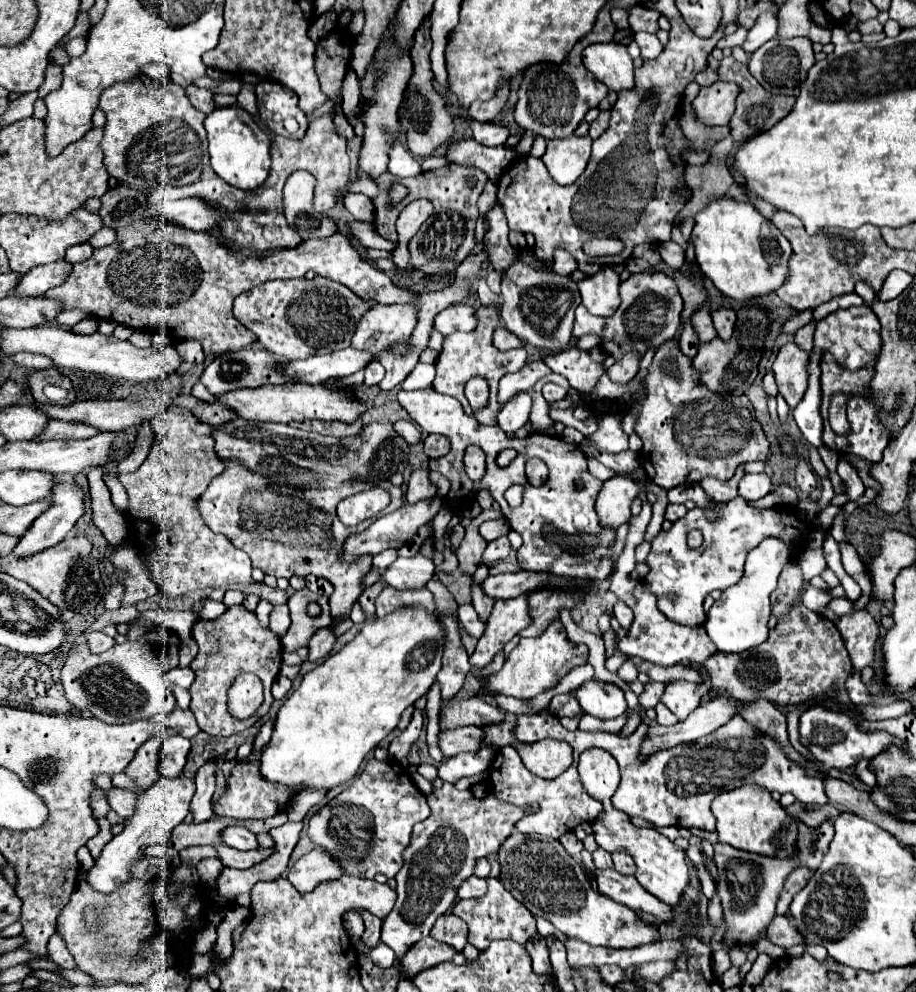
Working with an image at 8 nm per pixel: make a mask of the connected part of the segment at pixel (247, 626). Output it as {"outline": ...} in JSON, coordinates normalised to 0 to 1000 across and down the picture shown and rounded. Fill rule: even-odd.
{"outline":[[[255,610],[234,626],[216,626],[210,634],[210,640],[212,640],[218,656],[207,670],[214,678],[214,686],[207,693],[207,699],[210,699],[207,715],[214,721],[218,735],[234,743],[236,741],[249,743],[249,741],[262,739],[266,735],[273,735],[293,719],[293,715],[299,707],[295,693],[301,686],[301,682],[306,678],[306,670],[308,670],[308,650],[306,650],[301,638],[286,632],[277,618],[266,614],[264,610]],[[262,678],[277,678],[279,682],[284,682],[284,686],[288,691],[288,711],[282,713],[279,719],[266,727],[253,723],[247,715],[247,697],[251,695],[251,691],[255,689],[255,684]]]}

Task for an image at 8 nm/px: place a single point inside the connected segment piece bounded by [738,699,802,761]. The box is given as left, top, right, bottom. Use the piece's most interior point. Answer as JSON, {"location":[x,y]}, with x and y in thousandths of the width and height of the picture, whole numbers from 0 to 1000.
{"location":[834,722]}

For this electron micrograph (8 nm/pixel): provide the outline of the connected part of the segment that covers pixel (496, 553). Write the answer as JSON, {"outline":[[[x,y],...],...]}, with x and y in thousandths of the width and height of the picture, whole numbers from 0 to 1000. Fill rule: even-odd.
{"outline":[[[544,541],[544,543],[539,543],[539,545],[533,547],[533,551],[531,551],[528,559],[526,559],[526,566],[531,570],[539,570],[541,566],[552,564],[555,557],[557,557],[557,545],[555,545],[555,541]]]}

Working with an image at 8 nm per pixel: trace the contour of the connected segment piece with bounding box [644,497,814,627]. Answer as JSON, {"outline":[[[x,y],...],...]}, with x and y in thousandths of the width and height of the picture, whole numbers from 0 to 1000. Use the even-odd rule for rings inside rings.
{"outline":[[[810,501],[790,507],[784,515],[782,527],[775,527],[769,515],[758,511],[742,525],[734,527],[729,535],[721,535],[714,541],[710,559],[705,564],[705,568],[710,570],[710,578],[703,588],[718,600],[718,613],[729,624],[734,624],[736,628],[760,632],[769,628],[766,608],[771,600],[775,600],[779,594],[795,594],[797,590],[808,586],[819,553],[830,549],[830,545],[836,541],[849,541],[858,547],[865,545],[865,566],[869,566],[871,555],[878,551],[886,533],[889,529],[876,523],[869,515],[860,517],[856,513],[825,513]],[[755,533],[764,533],[769,539],[769,547],[764,553],[751,553],[749,549],[749,539]]]}

